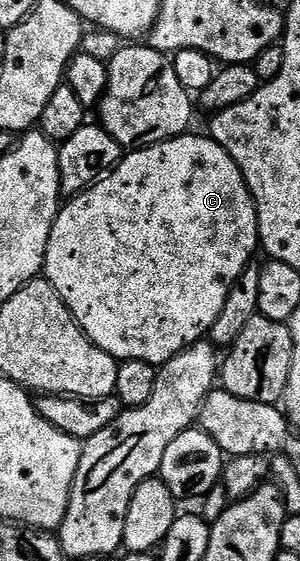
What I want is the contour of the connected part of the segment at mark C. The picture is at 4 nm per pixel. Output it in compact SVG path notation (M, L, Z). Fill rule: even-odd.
M193 134L178 135L176 139L165 139L150 147L130 150L112 171L80 195L72 196L58 210L53 222L51 237L47 241L44 278L57 290L75 321L85 331L85 336L118 361L138 359L160 365L175 358L180 351L186 351L194 343L202 342L215 325L215 317L219 317L223 310L231 289L237 284L237 278L254 262L253 254L259 251L257 206L253 203L253 195L249 192L239 165L235 165L227 149L220 147L212 137L205 136L204 139L201 135Z

